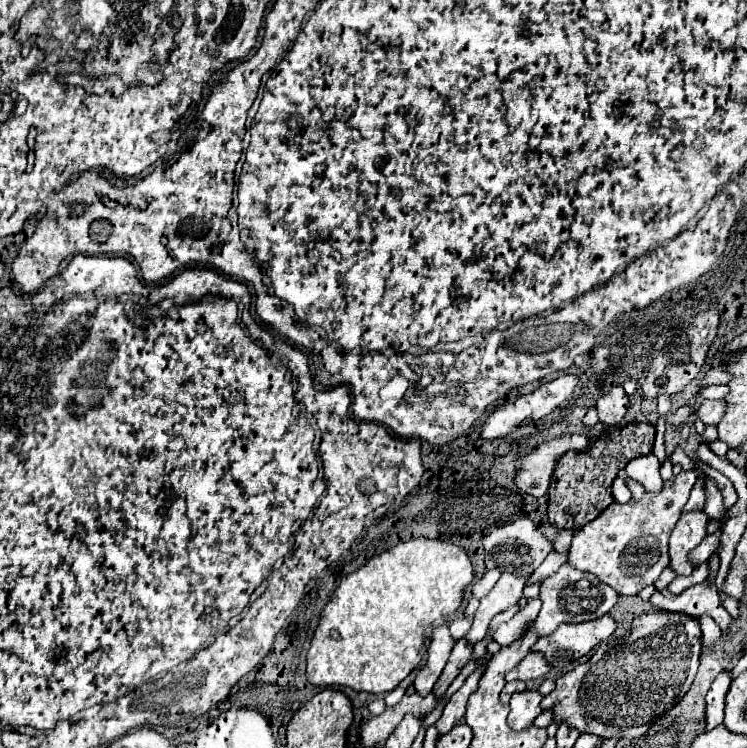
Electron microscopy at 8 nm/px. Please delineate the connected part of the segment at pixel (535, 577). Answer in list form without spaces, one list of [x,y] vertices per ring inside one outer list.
[[[555,551],[555,553],[553,553],[553,555],[549,555],[549,557],[543,561],[543,565],[541,565],[541,567],[539,567],[539,569],[537,569],[529,579],[527,579],[527,585],[535,583],[541,584],[545,577],[549,577],[555,573],[555,571],[557,571],[557,569],[559,569],[559,567],[564,563],[565,555],[561,555],[561,553],[557,553],[557,551]]]

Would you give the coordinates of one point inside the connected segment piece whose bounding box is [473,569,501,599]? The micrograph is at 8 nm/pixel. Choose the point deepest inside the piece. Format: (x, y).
(483, 586)

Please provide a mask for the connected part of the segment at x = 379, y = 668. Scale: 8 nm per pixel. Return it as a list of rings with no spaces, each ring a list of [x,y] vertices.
[[[417,537],[399,543],[385,553],[373,557],[359,571],[341,579],[333,599],[323,609],[319,627],[315,629],[307,653],[307,679],[317,687],[343,685],[355,691],[387,695],[393,691],[413,669],[419,667],[425,647],[425,631],[431,625],[447,621],[463,603],[467,585],[475,579],[475,569],[469,555],[447,541]]]

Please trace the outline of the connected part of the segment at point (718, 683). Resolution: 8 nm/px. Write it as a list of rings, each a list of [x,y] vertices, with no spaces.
[[[719,673],[717,679],[713,681],[713,685],[705,697],[705,703],[707,703],[707,707],[705,707],[705,731],[711,731],[723,723],[725,698],[727,691],[729,691],[729,685],[731,685],[729,673]]]

